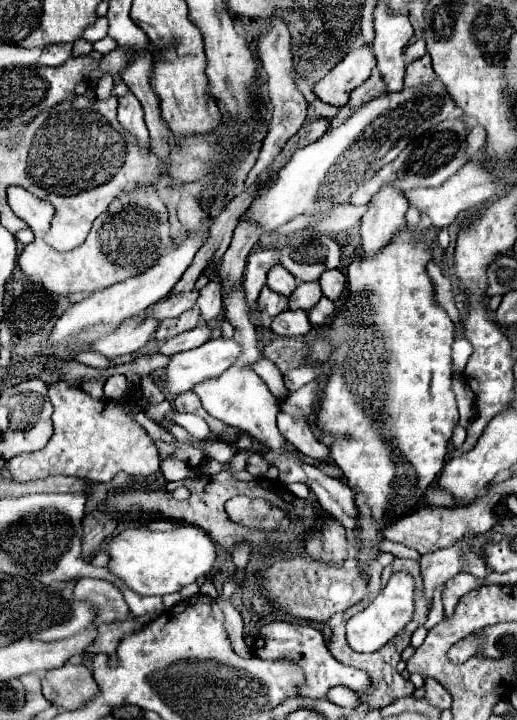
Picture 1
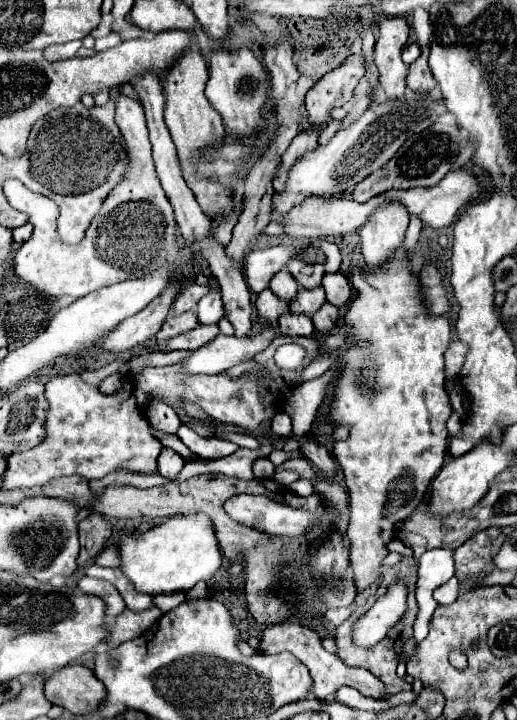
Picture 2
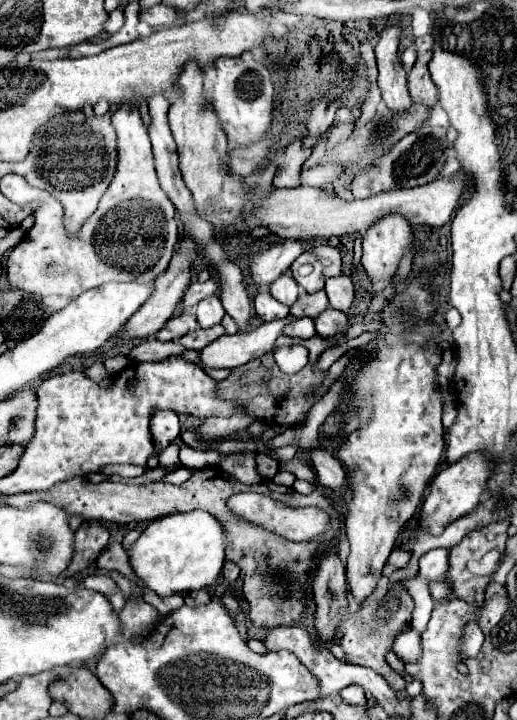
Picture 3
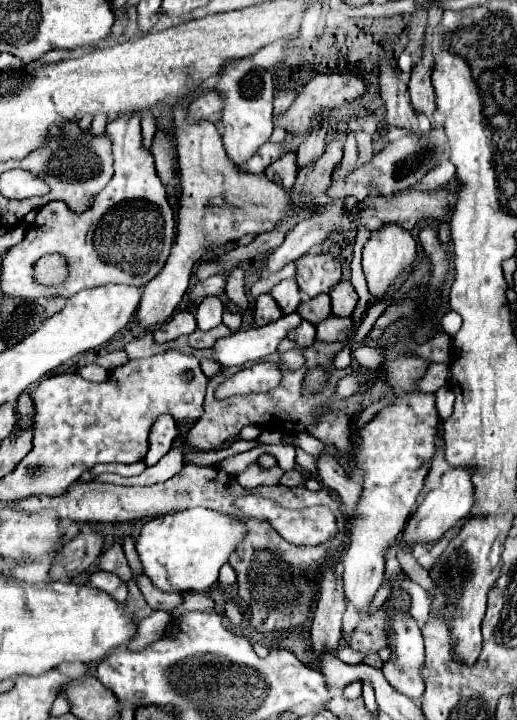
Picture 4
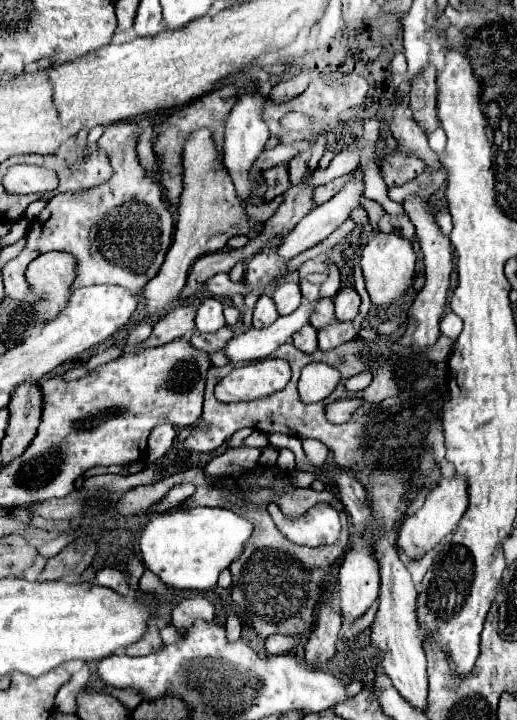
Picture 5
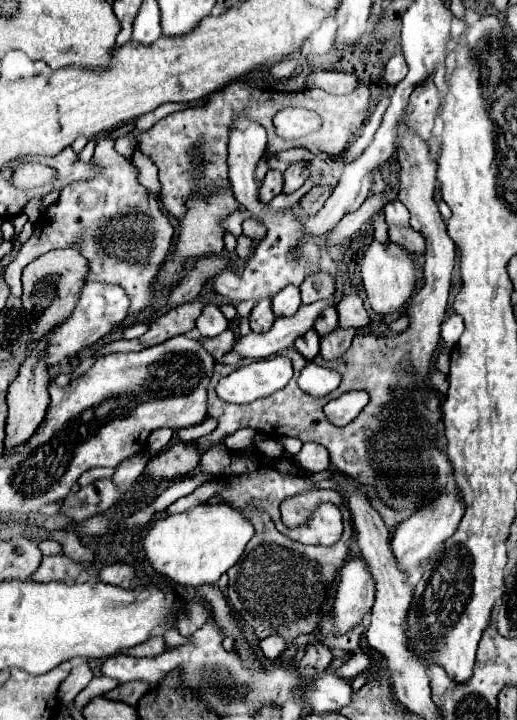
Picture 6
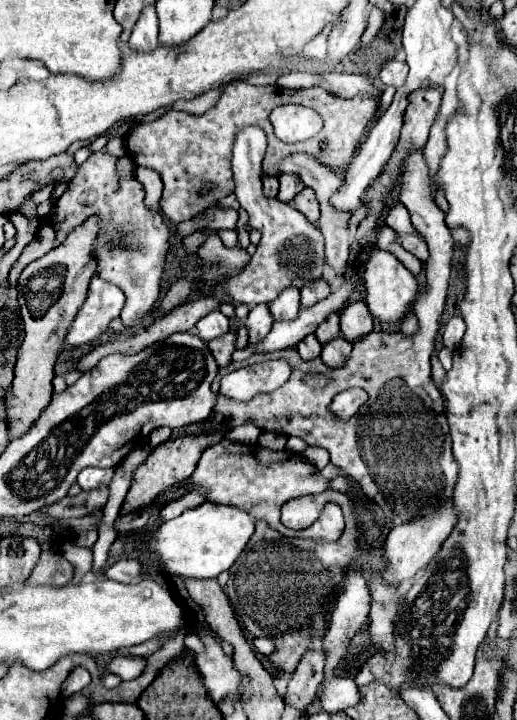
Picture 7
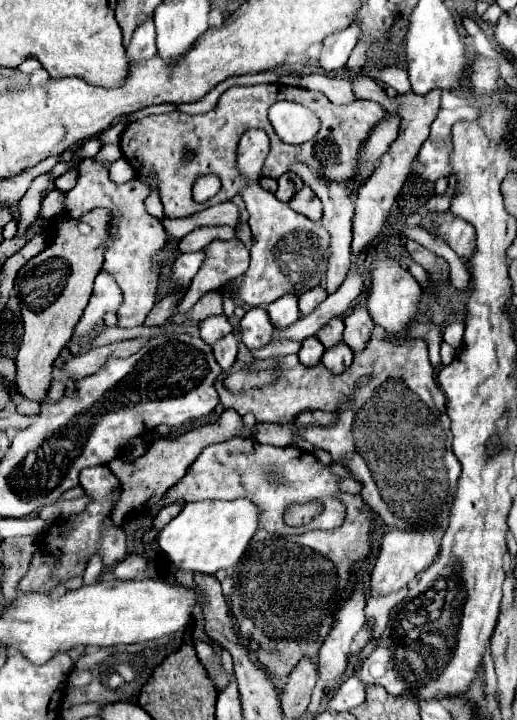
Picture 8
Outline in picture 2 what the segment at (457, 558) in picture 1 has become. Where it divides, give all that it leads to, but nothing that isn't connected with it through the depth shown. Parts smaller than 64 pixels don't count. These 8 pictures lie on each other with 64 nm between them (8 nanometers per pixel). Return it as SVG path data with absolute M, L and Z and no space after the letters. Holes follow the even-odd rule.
M428 550L420 556L418 584L416 584L416 600L420 606L416 624L414 624L414 640L420 644L428 636L428 620L436 610L438 602L432 598L432 592L448 582L454 576L454 550Z

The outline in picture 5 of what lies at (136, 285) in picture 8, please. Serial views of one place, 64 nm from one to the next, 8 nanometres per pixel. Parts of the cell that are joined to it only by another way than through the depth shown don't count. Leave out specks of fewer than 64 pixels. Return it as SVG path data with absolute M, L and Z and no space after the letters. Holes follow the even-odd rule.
M130 120L128 124L108 124L98 140L100 148L108 152L110 164L114 168L114 176L108 182L90 190L82 190L76 196L54 196L48 200L40 216L32 220L24 250L2 268L6 296L26 300L30 294L24 276L28 264L36 256L52 250L68 252L78 260L76 278L70 290L92 284L118 284L138 296L142 288L158 274L172 244L174 218L166 200L162 200L164 194L156 172L148 172L138 160L134 130L136 122Z

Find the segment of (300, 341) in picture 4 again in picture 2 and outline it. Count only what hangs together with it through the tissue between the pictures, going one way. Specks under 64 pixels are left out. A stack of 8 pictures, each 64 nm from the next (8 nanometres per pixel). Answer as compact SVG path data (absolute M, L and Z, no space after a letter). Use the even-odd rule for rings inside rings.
M288 312L280 316L280 320L276 322L276 330L286 336L310 336L314 332L314 326L308 316Z

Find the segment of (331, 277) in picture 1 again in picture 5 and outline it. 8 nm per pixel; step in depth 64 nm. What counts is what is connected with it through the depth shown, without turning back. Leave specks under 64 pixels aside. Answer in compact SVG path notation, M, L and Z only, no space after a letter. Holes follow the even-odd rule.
M346 286L346 288L338 290L338 294L334 296L334 304L336 304L336 318L340 322L354 320L358 314L360 296L356 294L356 290L352 286Z

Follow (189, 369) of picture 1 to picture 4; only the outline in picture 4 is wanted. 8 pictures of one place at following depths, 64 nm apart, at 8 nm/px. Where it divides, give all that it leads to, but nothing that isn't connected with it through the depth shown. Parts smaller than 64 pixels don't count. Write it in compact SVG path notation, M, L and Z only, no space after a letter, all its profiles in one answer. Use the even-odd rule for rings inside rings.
M294 312L266 326L238 330L226 338L220 338L214 348L210 348L212 360L224 368L242 366L250 360L256 362L268 354L274 354L286 332L296 328L300 322L302 318Z

